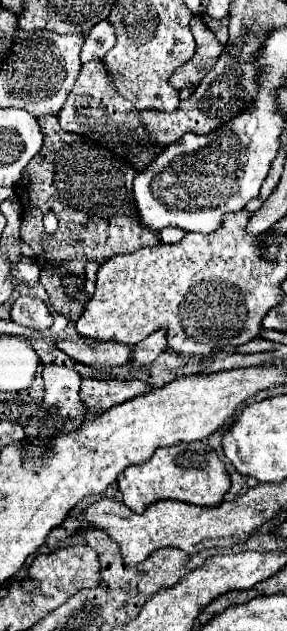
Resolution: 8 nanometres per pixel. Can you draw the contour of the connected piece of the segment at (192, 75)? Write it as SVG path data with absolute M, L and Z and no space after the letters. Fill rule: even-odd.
M194 16L190 22L190 30L196 38L196 54L182 66L178 68L172 78L170 84L180 90L180 88L188 88L188 86L198 86L202 82L202 78L210 72L210 68L216 64L218 56L222 54L224 46L218 42L218 38L206 28L206 24L202 22L200 16Z

